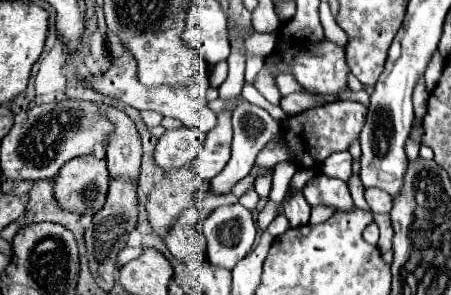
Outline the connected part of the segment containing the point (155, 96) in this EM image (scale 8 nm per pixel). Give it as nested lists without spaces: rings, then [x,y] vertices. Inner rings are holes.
[[[110,44],[110,54],[108,54],[112,66],[108,70],[108,74],[100,76],[100,78],[90,78],[86,80],[86,84],[106,96],[112,96],[112,98],[118,98],[120,102],[128,104],[128,106],[134,106],[138,110],[156,110],[164,116],[172,116],[172,118],[178,118],[184,126],[188,128],[200,128],[204,134],[208,134],[214,126],[216,126],[216,114],[208,108],[206,104],[206,91],[209,87],[209,79],[199,78],[194,75],[192,80],[182,86],[180,90],[148,90],[146,86],[140,86],[138,78],[136,78],[136,62],[134,58],[122,50],[122,46],[118,44]]]

